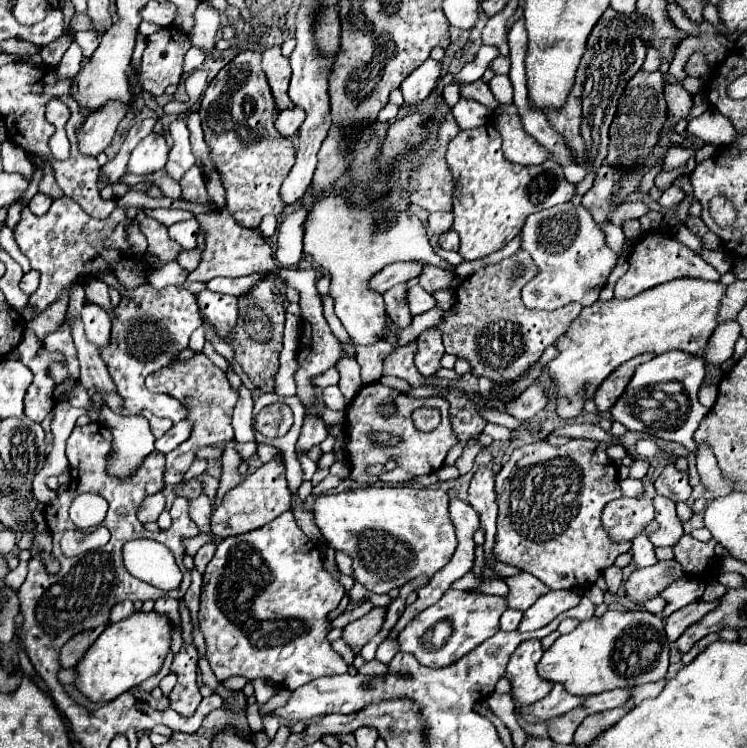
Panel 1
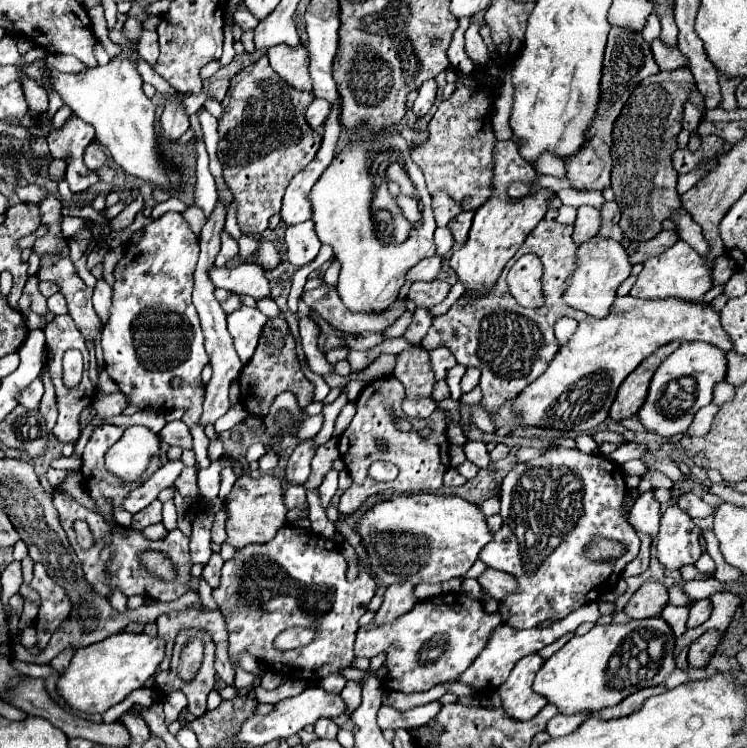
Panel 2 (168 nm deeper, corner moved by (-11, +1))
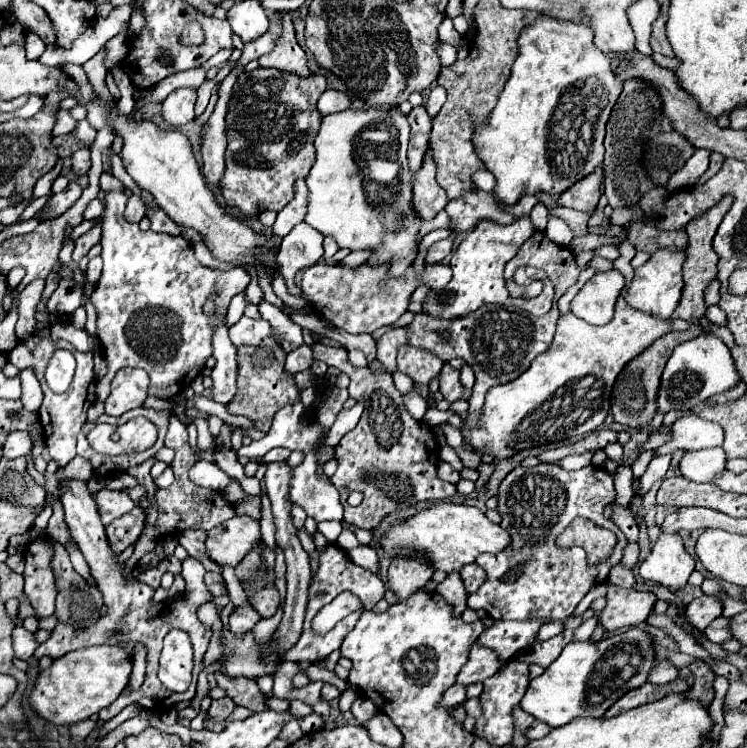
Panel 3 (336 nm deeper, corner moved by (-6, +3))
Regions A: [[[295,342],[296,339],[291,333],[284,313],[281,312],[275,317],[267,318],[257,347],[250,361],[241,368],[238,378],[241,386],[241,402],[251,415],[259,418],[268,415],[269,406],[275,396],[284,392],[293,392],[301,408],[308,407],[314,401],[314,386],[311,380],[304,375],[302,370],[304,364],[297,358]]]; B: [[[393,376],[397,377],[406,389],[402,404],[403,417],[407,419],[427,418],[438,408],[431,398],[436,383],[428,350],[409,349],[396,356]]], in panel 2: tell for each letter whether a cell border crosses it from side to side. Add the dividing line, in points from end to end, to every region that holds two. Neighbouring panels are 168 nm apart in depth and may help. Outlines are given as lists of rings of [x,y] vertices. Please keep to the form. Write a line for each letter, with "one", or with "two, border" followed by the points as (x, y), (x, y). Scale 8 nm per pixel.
A: one
B: one

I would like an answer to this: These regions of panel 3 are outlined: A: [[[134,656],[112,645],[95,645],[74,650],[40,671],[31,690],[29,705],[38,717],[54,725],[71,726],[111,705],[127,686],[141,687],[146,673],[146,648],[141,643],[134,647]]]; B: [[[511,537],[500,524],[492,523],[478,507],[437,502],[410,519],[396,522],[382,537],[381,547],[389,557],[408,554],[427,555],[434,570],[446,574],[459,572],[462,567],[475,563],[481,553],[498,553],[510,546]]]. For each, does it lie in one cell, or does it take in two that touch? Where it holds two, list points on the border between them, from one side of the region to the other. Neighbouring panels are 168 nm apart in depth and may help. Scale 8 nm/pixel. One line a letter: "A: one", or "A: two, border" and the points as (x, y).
A: two, border (132, 657), (132, 669), (129, 673), (127, 685)
B: one

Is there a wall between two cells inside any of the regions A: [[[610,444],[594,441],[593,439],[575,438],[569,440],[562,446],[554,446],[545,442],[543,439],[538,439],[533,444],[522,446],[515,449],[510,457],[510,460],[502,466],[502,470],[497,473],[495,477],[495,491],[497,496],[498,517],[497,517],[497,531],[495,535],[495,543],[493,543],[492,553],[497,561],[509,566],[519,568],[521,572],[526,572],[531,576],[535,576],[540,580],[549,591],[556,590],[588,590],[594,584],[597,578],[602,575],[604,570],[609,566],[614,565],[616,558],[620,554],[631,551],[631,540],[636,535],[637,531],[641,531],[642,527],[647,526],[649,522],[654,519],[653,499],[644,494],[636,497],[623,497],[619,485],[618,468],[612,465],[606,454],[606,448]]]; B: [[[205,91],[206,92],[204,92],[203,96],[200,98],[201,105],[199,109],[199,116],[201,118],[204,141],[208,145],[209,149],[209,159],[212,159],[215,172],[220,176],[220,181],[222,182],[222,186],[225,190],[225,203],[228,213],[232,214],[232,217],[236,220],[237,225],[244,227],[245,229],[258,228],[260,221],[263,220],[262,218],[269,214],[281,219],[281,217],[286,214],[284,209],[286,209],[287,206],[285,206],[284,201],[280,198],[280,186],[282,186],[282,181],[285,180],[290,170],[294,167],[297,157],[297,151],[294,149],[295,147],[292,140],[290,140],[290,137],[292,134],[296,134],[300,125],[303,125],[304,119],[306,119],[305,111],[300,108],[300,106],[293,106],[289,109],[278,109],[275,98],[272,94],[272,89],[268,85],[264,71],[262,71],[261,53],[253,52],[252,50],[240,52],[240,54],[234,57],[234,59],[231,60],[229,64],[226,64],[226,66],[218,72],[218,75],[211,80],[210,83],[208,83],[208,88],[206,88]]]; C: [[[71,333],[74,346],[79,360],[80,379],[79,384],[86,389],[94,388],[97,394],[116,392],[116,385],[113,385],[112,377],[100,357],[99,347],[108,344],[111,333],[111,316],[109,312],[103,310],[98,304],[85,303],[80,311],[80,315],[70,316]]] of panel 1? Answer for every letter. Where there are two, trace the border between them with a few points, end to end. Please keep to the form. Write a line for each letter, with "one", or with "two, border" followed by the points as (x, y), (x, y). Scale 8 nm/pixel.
A: two, border (622, 497), (610, 501), (603, 508), (600, 518), (603, 527), (614, 540), (630, 541)
B: two, border (280, 110), (274, 120), (274, 126), (281, 133), (289, 137)
C: two, border (80, 314), (85, 335), (98, 347)

